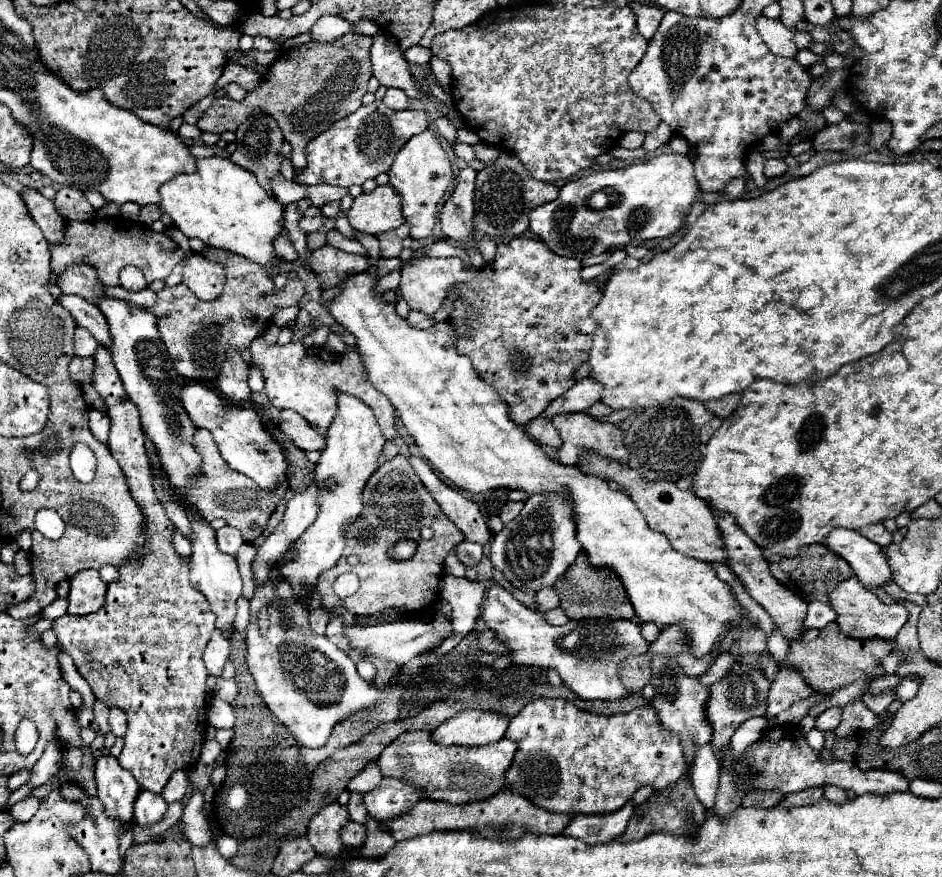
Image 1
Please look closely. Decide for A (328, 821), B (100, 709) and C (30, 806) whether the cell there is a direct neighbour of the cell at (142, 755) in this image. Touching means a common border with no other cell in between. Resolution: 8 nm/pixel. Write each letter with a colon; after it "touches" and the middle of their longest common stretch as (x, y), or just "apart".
A: apart
B: touches (103, 702)
C: apart

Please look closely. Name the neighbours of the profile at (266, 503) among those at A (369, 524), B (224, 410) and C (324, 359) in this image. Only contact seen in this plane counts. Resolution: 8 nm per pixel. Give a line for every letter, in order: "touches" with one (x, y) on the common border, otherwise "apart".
A: apart
B: touches (236, 469)
C: apart

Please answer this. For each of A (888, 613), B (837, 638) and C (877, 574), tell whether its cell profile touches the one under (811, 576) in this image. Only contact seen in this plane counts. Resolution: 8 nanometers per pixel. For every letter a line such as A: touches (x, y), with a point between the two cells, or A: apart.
A: touches (836, 585)
B: apart
C: touches (840, 556)

